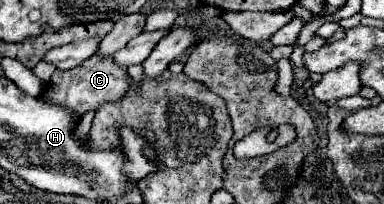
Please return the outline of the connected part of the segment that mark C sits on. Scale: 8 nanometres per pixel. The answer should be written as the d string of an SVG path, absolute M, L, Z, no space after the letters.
M92 55L90 59L86 59L84 63L80 63L76 69L70 69L70 71L60 71L56 69L48 81L48 87L44 91L44 101L48 103L58 103L58 105L64 105L64 107L70 107L74 109L80 117L84 113L88 113L90 109L98 109L100 101L116 101L120 99L126 89L126 69L122 67L116 67L114 63L114 57L108 55L108 57L100 57L100 55Z

